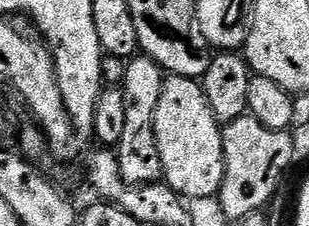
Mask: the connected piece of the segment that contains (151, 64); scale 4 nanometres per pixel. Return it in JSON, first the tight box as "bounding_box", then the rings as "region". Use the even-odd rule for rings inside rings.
{"bounding_box":[115,54,166,186],"region":[[[138,54],[126,63],[125,80],[119,87],[123,93],[123,115],[127,117],[123,121],[123,138],[115,145],[119,172],[123,174],[125,184],[140,186],[142,184],[156,184],[162,179],[163,161],[159,159],[159,142],[155,142],[155,109],[159,107],[159,94],[163,92],[163,82],[166,73],[152,58],[144,54]]]}

